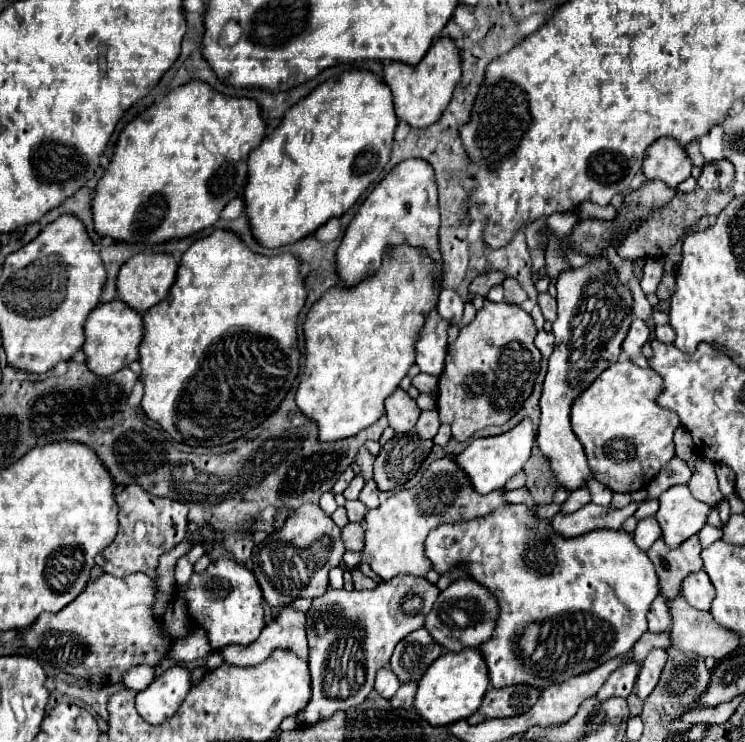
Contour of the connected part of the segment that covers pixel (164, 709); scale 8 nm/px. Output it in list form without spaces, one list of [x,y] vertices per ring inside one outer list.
[[[176,665],[158,675],[148,689],[136,693],[136,709],[144,721],[160,725],[176,713],[190,687],[190,671]]]

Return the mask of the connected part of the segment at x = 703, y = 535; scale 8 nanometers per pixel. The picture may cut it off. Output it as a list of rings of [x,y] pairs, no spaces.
[[[704,525],[704,529],[702,529],[698,535],[700,535],[700,541],[702,541],[702,547],[708,547],[710,543],[722,539],[722,529],[720,529],[720,527],[714,529],[714,527],[710,527],[710,525]]]

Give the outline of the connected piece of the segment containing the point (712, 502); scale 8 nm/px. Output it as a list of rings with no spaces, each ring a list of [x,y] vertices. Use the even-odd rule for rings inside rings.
[[[700,457],[696,459],[696,465],[694,465],[694,475],[688,483],[692,495],[710,505],[710,507],[716,507],[718,503],[724,501],[724,495],[720,493],[718,489],[718,481],[716,481],[716,473],[714,473],[714,463],[710,463],[708,459]]]

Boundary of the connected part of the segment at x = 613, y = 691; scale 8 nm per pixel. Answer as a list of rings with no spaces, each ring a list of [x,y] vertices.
[[[628,661],[628,665],[622,665],[620,671],[616,671],[614,675],[608,677],[608,681],[600,687],[600,691],[596,693],[598,701],[606,701],[608,697],[622,697],[626,699],[636,683],[638,677],[638,669],[640,665],[634,661]]]

